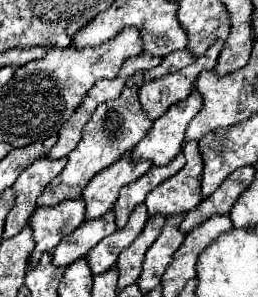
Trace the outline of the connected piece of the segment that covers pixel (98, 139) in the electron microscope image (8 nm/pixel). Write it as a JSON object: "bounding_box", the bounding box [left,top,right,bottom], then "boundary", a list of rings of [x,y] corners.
{"bounding_box":[39,87,153,207],"boundary":[[[137,87],[123,89],[119,99],[107,101],[97,105],[91,119],[85,123],[81,141],[77,147],[67,155],[65,169],[47,185],[47,189],[39,197],[39,207],[53,207],[65,199],[79,199],[83,187],[105,167],[113,165],[117,159],[121,159],[127,151],[131,151],[147,133],[147,129],[153,125],[153,121],[145,115],[137,101]]]}

